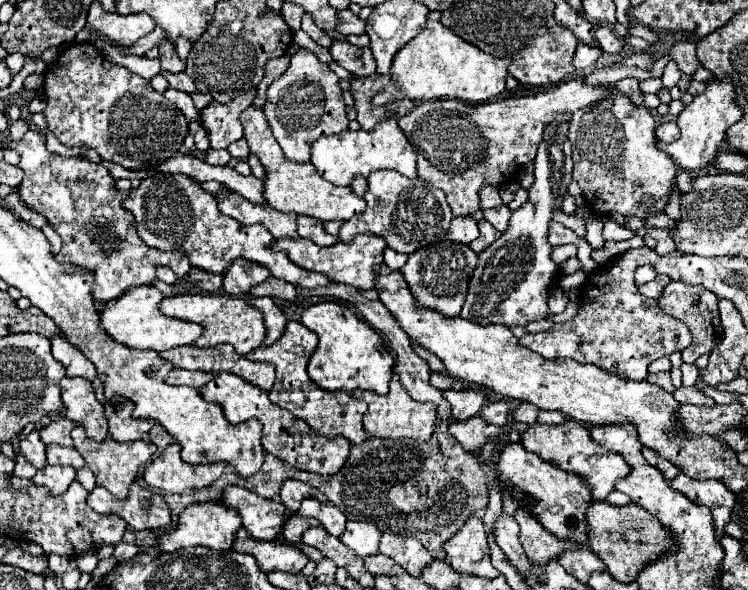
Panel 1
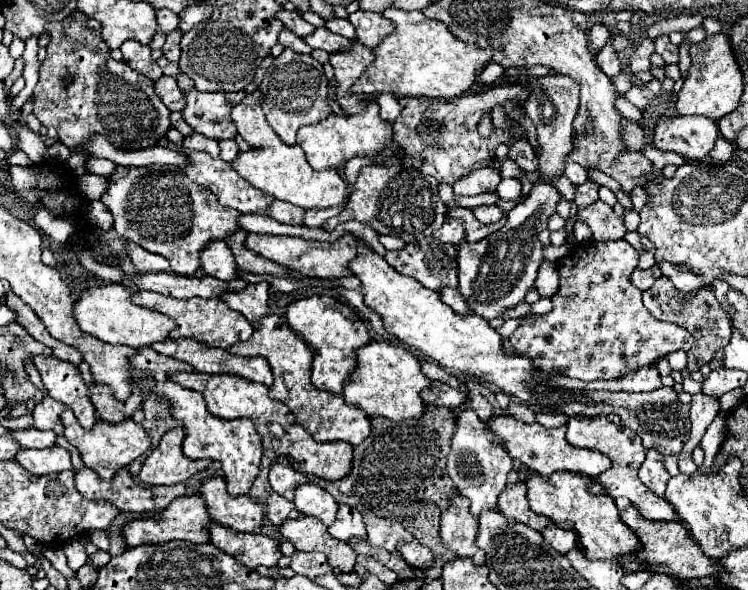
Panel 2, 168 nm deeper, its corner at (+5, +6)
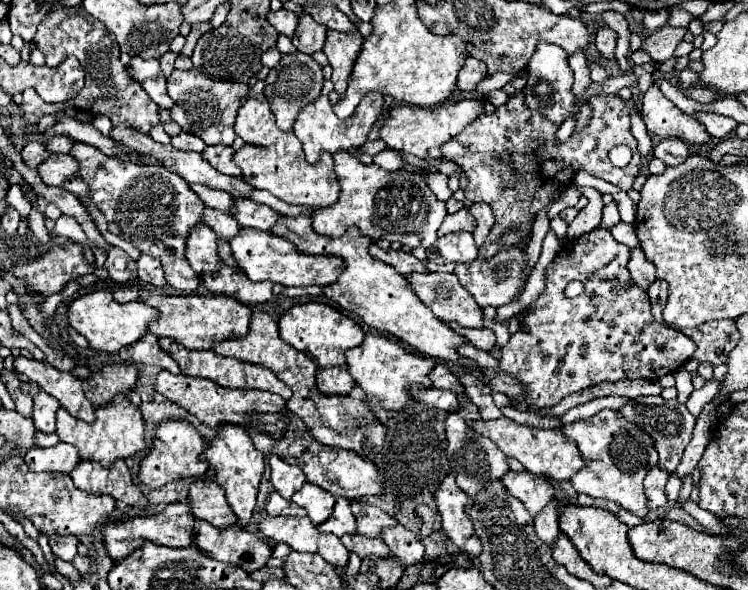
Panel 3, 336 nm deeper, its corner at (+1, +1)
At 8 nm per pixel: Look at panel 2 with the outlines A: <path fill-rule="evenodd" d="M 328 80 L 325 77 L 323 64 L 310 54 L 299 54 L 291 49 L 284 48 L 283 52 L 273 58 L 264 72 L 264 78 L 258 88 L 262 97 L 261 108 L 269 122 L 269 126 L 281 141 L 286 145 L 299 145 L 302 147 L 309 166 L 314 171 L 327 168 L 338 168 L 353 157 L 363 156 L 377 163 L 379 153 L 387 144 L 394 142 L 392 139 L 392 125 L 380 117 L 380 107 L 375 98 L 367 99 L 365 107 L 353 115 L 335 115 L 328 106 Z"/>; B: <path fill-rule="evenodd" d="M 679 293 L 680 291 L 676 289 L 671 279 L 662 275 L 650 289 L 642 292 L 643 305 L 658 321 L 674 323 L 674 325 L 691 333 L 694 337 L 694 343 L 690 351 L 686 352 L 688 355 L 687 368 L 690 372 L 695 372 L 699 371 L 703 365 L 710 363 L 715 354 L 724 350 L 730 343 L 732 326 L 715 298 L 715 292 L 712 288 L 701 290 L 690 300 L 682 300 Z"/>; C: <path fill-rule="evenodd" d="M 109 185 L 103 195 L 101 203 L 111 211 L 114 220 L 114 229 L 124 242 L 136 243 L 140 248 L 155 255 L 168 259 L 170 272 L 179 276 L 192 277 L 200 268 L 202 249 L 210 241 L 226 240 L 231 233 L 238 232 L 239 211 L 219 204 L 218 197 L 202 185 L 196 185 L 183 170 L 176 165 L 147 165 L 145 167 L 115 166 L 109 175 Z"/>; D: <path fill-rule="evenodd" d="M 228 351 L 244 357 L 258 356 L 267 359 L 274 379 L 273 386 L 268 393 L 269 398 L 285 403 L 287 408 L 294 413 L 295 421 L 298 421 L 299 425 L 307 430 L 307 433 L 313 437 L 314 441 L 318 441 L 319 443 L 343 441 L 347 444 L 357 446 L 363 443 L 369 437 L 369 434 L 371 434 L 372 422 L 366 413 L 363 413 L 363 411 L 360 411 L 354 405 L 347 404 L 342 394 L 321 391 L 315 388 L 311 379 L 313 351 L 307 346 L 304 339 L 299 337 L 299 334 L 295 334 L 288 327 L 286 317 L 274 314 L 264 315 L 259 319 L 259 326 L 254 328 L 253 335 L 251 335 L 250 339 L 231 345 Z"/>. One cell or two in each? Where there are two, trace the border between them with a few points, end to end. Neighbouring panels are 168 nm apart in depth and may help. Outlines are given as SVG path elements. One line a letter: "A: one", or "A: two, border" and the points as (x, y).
A: two, border (332, 113), (321, 120), (303, 125), (296, 132), (296, 143)
B: one
C: one
D: one

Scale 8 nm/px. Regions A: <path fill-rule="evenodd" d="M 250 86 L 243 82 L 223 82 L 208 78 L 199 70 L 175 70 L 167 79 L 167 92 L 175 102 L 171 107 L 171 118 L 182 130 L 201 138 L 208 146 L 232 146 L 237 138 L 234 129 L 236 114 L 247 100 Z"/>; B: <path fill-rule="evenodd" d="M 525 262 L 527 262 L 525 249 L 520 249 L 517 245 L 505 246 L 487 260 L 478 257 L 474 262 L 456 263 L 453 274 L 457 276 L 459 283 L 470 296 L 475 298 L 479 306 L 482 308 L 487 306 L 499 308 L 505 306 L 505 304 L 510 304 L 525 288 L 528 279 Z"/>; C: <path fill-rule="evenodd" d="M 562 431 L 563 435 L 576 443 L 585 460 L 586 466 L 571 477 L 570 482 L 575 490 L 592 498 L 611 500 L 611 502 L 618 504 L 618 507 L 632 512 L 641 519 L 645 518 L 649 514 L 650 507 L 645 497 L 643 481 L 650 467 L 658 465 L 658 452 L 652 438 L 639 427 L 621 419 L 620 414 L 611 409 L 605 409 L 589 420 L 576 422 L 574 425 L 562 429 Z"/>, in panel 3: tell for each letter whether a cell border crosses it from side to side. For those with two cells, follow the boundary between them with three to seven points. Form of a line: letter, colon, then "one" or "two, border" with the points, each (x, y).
A: one
B: one
C: one

